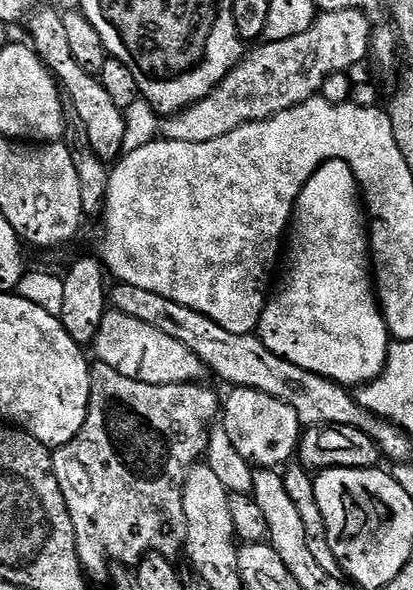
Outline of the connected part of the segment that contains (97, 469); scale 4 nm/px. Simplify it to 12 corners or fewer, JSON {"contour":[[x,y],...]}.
{"contour":[[90,376],[52,454],[83,571],[177,559],[220,398]]}

